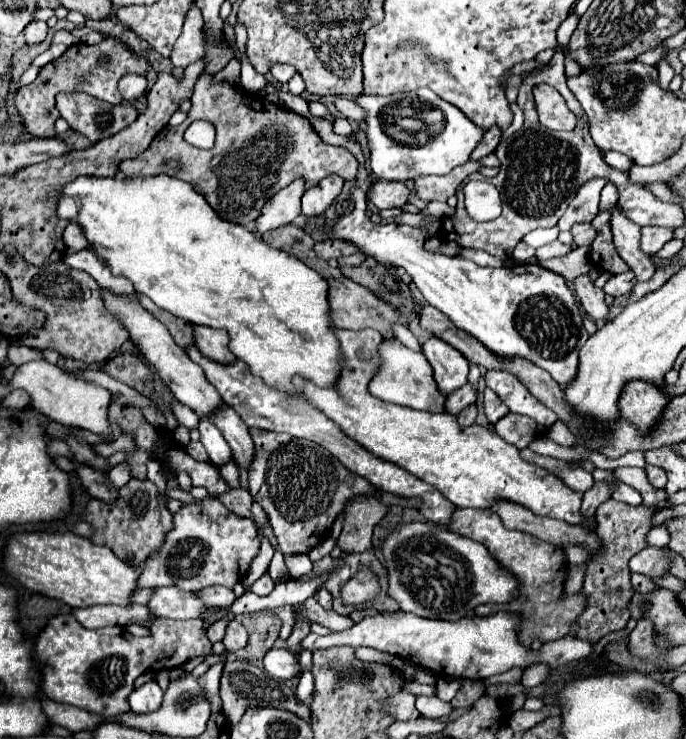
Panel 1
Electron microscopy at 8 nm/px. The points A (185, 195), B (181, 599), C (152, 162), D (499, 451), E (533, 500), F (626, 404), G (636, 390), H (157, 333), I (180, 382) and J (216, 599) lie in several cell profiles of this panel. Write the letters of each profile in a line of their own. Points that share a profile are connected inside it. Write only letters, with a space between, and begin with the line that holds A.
A
B
C
D E
F G
H I
J

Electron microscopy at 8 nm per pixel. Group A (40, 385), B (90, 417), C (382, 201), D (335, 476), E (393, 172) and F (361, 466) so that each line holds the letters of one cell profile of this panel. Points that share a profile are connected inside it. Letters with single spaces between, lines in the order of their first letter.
A B
C
D
E
F

